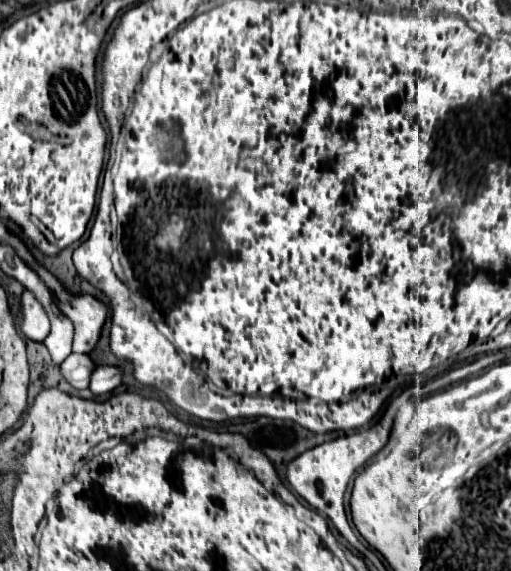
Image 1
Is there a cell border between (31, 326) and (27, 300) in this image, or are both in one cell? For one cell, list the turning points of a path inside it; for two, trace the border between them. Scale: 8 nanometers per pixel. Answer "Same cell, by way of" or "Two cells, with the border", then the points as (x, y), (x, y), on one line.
Same cell, by way of (30, 313)

